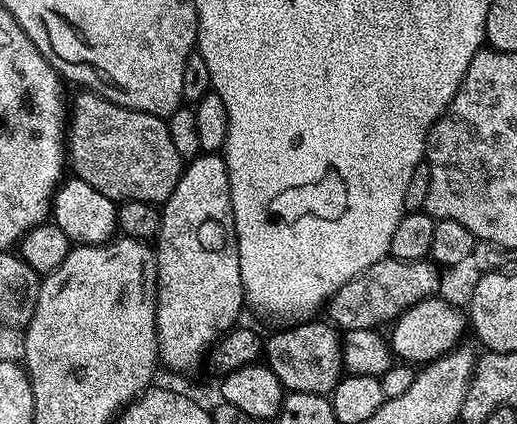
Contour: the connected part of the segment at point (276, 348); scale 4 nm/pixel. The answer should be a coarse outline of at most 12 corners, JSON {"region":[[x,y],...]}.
{"region":[[330,321],[279,330],[265,365],[284,391],[330,395],[344,377]]}

